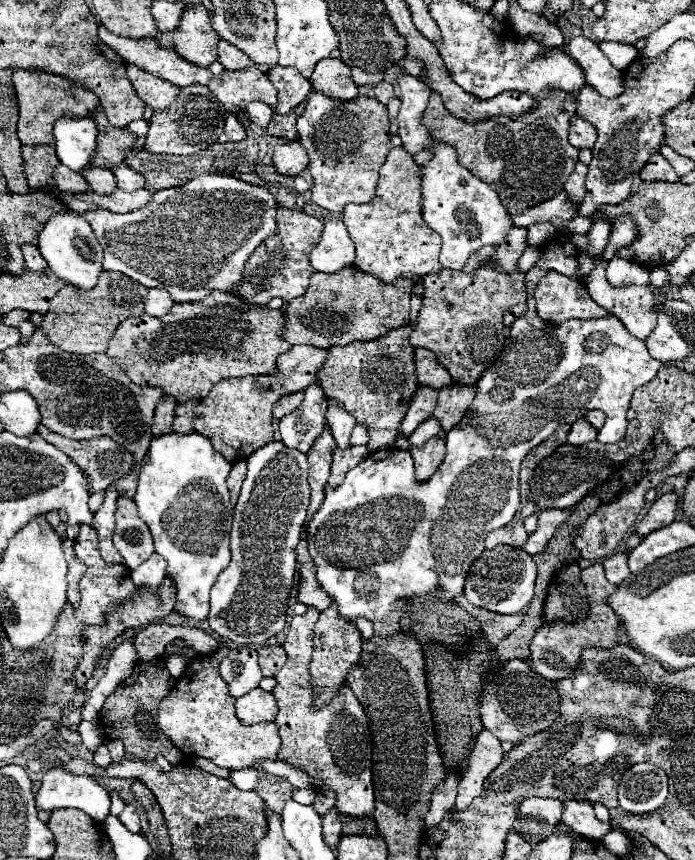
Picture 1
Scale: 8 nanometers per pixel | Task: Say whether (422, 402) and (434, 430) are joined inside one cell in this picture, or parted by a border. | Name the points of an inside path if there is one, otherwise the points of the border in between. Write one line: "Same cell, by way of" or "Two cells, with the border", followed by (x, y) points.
Two cells, with the border (409, 437), (412, 435), (412, 432), (414, 432), (414, 430), (422, 422), (424, 422), (424, 420), (427, 420), (430, 416), (433, 415)

